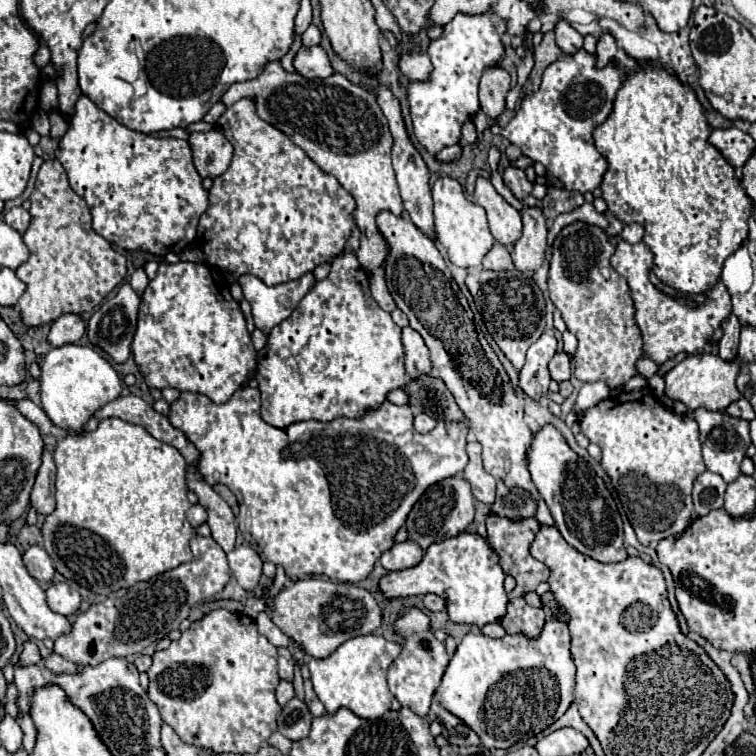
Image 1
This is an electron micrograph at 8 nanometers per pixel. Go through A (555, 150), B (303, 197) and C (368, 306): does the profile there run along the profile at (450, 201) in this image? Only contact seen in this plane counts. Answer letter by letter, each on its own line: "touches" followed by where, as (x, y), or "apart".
A: apart
B: apart
C: apart

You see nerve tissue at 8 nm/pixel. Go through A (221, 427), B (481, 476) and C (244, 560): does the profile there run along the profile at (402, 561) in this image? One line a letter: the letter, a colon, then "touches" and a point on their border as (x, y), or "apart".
A: touches (384, 551)
B: apart
C: apart

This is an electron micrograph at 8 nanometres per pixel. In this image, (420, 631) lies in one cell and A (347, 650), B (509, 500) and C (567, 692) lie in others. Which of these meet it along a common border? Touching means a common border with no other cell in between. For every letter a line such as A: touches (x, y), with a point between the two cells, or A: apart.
A: touches (389, 668)
B: apart
C: touches (442, 675)

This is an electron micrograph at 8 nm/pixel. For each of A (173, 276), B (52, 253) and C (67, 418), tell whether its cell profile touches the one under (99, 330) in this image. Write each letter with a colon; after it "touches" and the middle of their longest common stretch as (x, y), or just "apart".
A: touches (134, 325)
B: touches (99, 304)
C: touches (99, 350)

